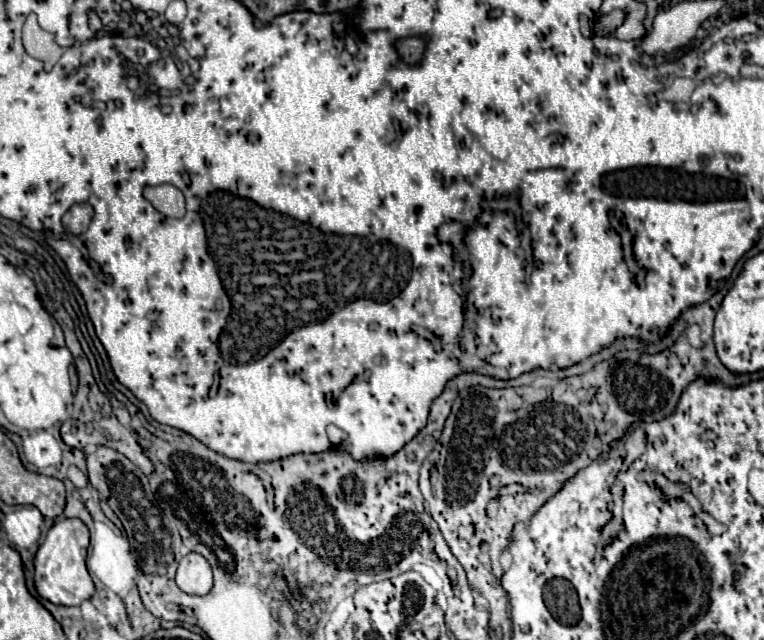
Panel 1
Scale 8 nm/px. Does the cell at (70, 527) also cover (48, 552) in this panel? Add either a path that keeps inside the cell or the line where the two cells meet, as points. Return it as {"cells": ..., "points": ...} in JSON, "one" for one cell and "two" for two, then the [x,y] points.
{"cells":"one","points":[[53,536]]}

